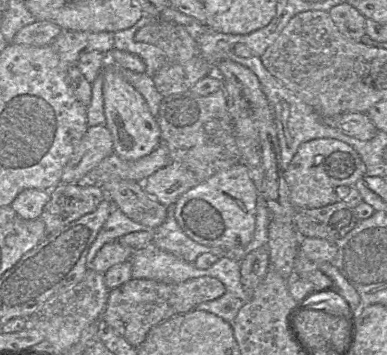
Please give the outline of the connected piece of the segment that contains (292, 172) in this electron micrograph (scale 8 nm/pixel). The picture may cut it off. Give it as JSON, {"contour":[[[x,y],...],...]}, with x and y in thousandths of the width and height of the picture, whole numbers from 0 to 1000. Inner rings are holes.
{"contour":[[[822,389],[773,408],[731,499],[760,586],[827,586],[876,566],[876,549],[894,549],[943,487],[941,456],[904,408],[863,389]]]}

